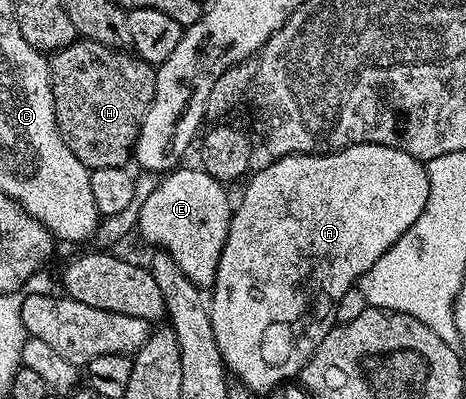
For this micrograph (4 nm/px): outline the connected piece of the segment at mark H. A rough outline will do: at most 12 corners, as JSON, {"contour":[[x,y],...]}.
{"contour":[[77,39],[50,57],[56,126],[90,171],[124,167],[156,69]]}

